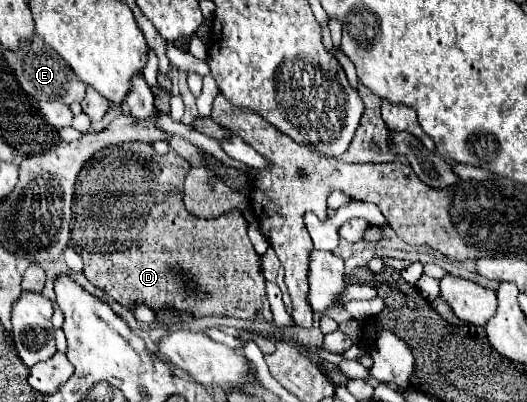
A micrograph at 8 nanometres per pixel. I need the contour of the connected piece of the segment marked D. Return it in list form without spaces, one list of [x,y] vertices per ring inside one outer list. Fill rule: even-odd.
[[[123,143],[119,147],[107,147],[97,151],[85,163],[75,183],[73,217],[69,223],[69,245],[85,263],[83,275],[95,287],[103,289],[113,301],[129,309],[135,305],[147,305],[153,311],[169,307],[175,311],[187,311],[195,317],[225,315],[273,321],[265,293],[261,257],[255,253],[247,237],[247,223],[243,215],[239,211],[231,211],[215,219],[193,217],[183,205],[183,181],[189,167],[191,165],[175,151],[157,155],[147,143]],[[177,267],[197,281],[197,295],[179,287]]]

